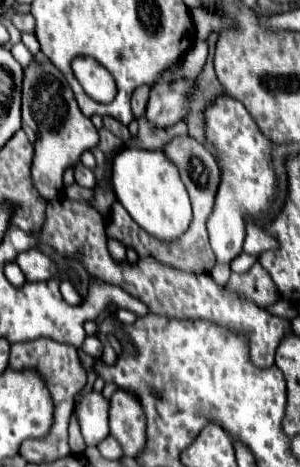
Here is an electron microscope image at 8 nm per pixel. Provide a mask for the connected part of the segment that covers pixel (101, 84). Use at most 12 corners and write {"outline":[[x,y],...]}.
{"outline":[[78,55],[72,71],[92,99],[110,103],[116,85],[96,59]]}

